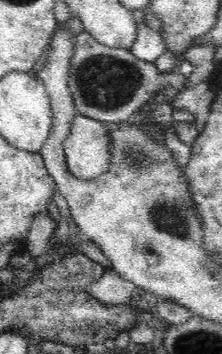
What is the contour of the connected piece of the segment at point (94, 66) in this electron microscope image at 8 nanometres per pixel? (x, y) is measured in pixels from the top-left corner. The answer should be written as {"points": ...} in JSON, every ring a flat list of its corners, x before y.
{"points":[[85,30,75,37,73,48,67,86,71,90,75,109,83,116,103,123,127,121,141,105,148,103,157,90,167,85,181,89,188,81,177,68,168,74,161,74,154,63,141,61,122,47,103,45]]}

